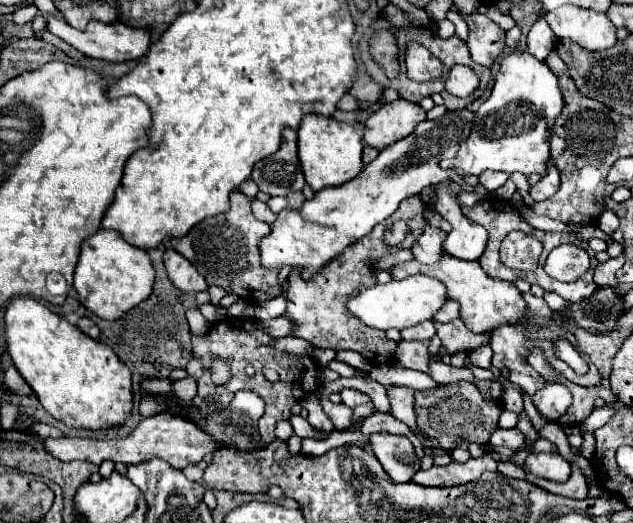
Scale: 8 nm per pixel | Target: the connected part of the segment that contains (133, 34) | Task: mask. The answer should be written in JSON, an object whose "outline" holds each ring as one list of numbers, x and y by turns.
{"outline":[[55,16,47,18,47,30,55,36,59,36,61,40,65,40,67,44,71,44,75,50,79,50,81,54,89,56,89,58,99,58,105,62,127,62,127,60,137,60,141,58,151,44,151,36,149,36,149,28,129,28,127,24,121,22,113,22,113,24,103,24,103,22,91,22,87,26,87,30,75,30,73,26,69,26,65,20,59,20]]}

